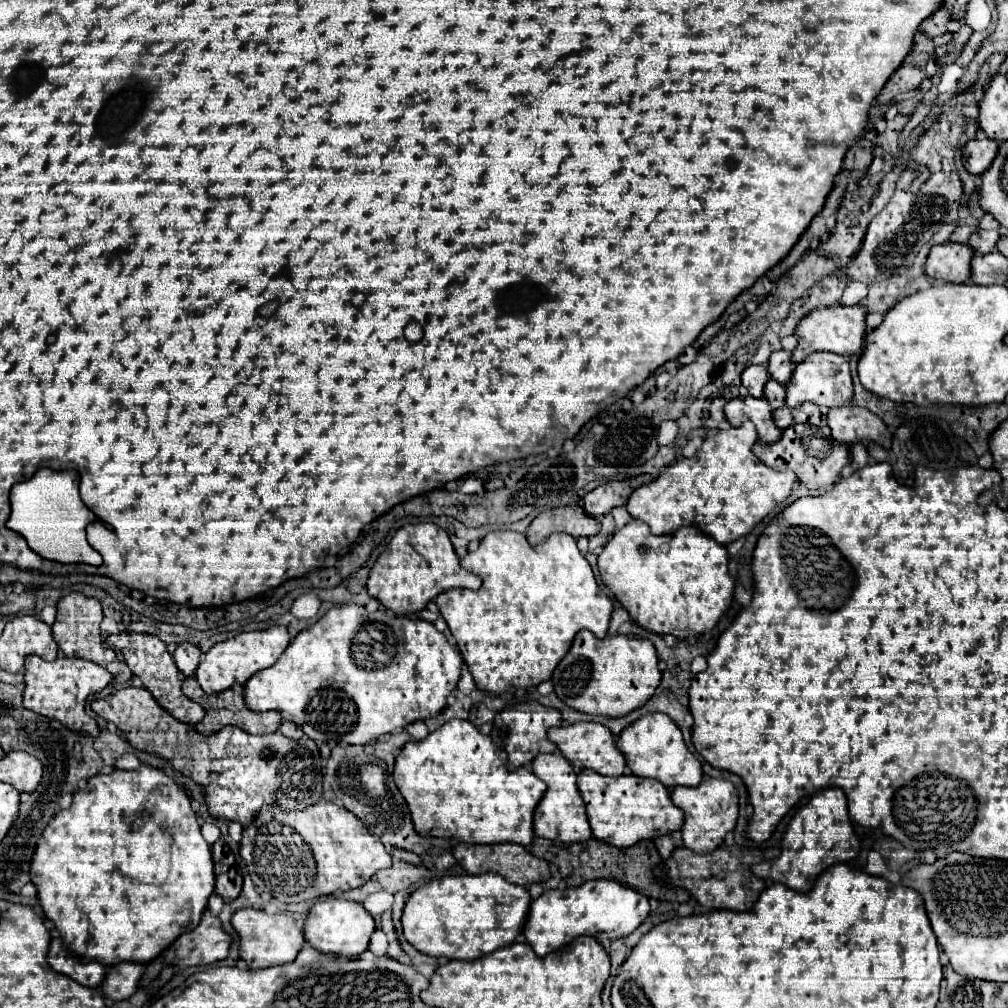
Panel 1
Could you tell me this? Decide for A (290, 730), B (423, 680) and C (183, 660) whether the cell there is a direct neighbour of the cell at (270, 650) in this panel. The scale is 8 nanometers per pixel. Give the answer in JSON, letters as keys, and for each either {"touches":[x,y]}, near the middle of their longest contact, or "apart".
{"A":"apart","B":{"touches":[271,664]},"C":{"touches":[198,665]}}

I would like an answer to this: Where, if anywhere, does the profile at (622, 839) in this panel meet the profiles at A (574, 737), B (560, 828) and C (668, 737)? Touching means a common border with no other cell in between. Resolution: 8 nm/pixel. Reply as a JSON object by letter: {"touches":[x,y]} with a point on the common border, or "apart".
{"A":{"touches":[599,772]},"B":{"touches":[583,803]},"C":{"touches":[652,778]}}

